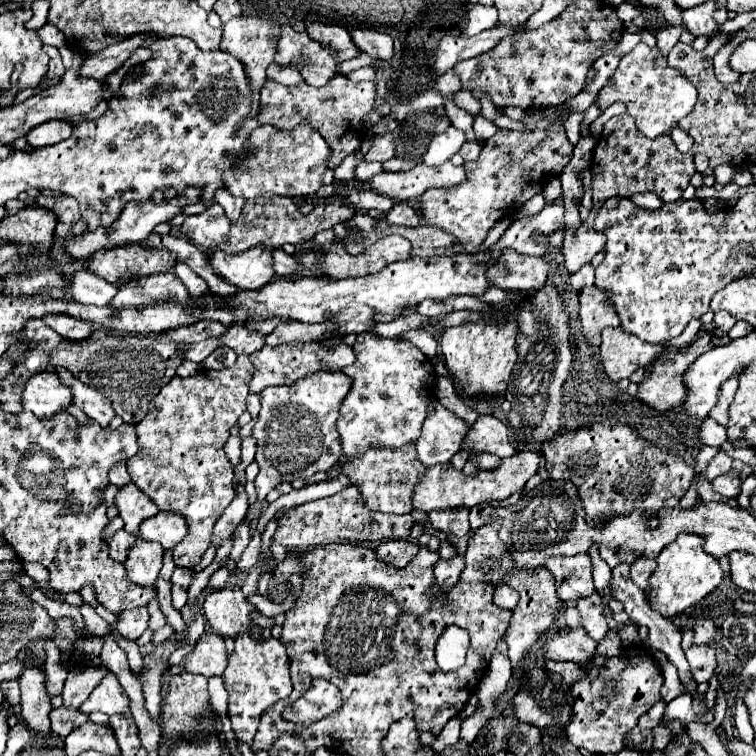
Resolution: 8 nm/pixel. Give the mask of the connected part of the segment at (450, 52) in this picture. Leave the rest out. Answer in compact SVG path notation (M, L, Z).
M494 26L492 30L484 30L480 32L478 36L472 36L472 38L466 38L466 36L444 36L438 44L438 50L436 50L436 72L438 74L444 74L448 70L452 70L458 60L464 60L464 58L472 58L472 56L478 56L486 50L492 50L502 38L514 34L514 28L510 26Z

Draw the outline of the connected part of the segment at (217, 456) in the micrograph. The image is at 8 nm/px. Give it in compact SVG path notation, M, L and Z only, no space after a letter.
M240 354L232 368L200 370L198 374L194 374L190 378L174 376L172 382L168 382L158 392L158 396L154 396L146 418L140 424L136 424L140 452L126 462L132 482L146 496L150 496L152 502L160 510L178 512L184 516L184 520L188 524L188 536L178 546L174 546L176 566L192 568L200 562L202 554L210 546L210 538L212 538L212 530L214 530L216 520L222 516L224 508L236 496L234 486L232 486L234 468L224 454L224 444L230 436L230 428L236 424L238 416L246 410L246 396L248 396L248 384L252 378L252 372L254 372L254 364L250 362L250 356Z

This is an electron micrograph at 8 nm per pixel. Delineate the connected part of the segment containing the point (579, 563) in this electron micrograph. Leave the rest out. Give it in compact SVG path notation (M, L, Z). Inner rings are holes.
M584 554L578 556L562 556L562 558L550 558L546 562L546 568L552 572L556 580L556 592L560 600L580 600L596 592L594 580L592 580L592 562L586 560Z

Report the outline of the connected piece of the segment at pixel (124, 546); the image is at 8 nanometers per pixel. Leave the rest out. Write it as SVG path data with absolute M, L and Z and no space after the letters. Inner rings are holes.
M118 530L112 538L107 540L110 558L116 562L124 562L128 558L128 552L134 546L134 542L136 542L134 534L130 534L126 530Z

